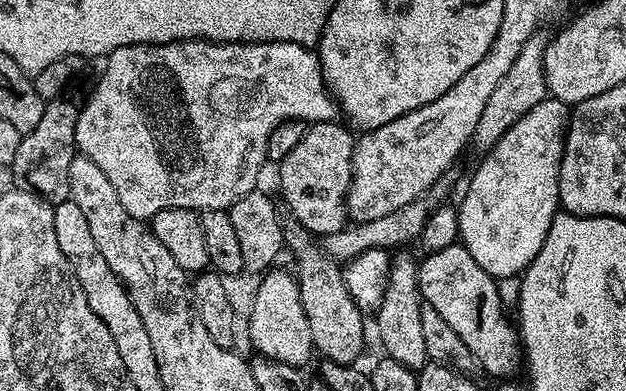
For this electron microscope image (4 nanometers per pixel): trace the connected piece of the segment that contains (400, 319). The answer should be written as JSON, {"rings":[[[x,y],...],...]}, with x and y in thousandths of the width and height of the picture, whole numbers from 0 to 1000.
{"rings":[[[634,642],[626,650],[625,703],[618,714],[618,744],[599,793],[602,811],[602,862],[609,870],[613,910],[631,918],[631,928],[644,928],[644,939],[669,949],[685,923],[682,908],[682,867],[676,867],[676,811],[673,806],[673,744],[666,734],[668,660],[660,660],[653,642]]]}

